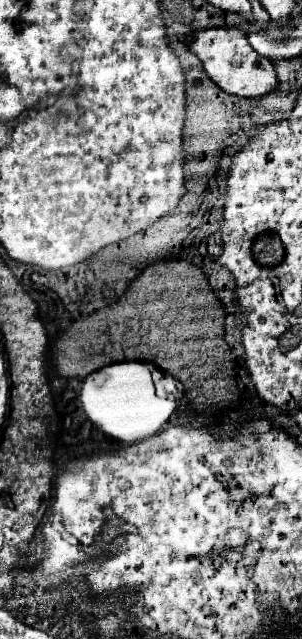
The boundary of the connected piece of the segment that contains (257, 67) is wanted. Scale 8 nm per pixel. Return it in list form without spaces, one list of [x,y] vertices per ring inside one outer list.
[[[209,27],[185,35],[185,47],[203,63],[211,81],[223,91],[241,97],[261,97],[277,87],[273,63],[267,57],[259,57],[239,27]]]

